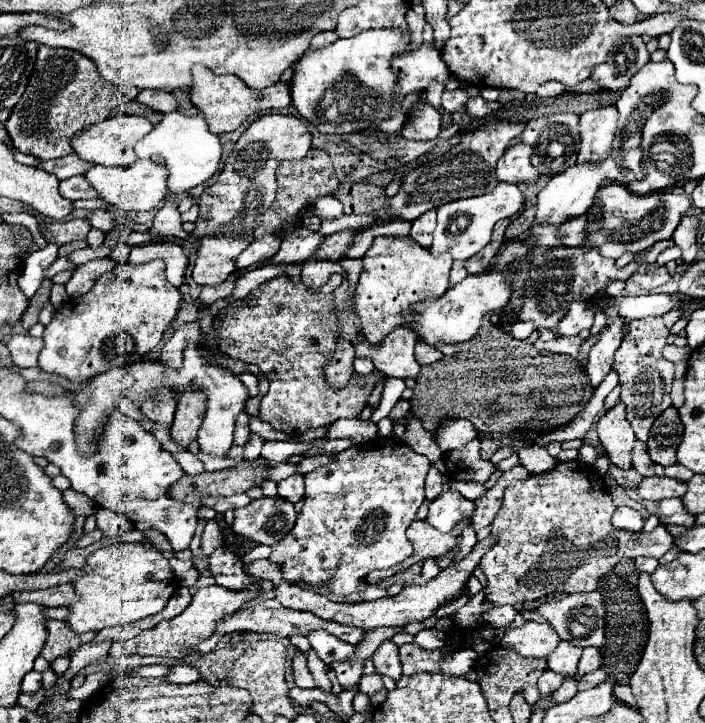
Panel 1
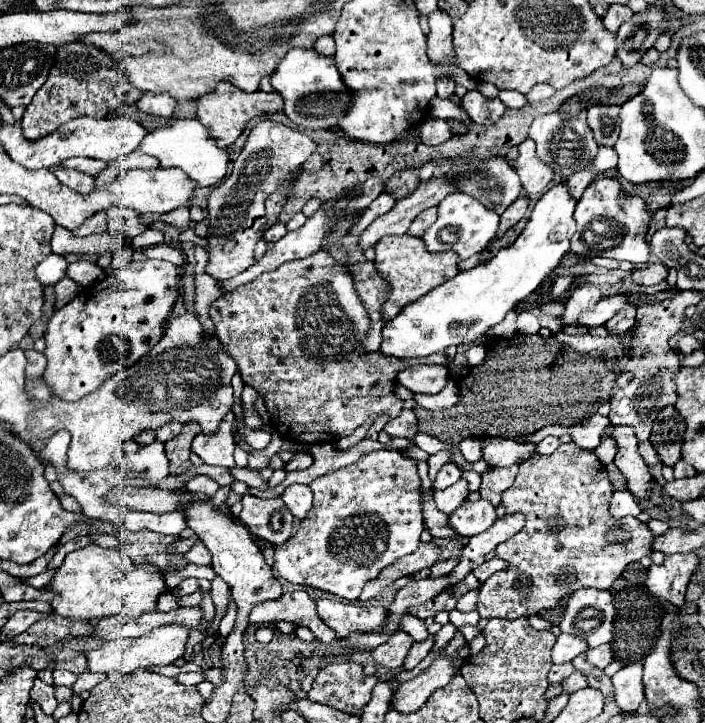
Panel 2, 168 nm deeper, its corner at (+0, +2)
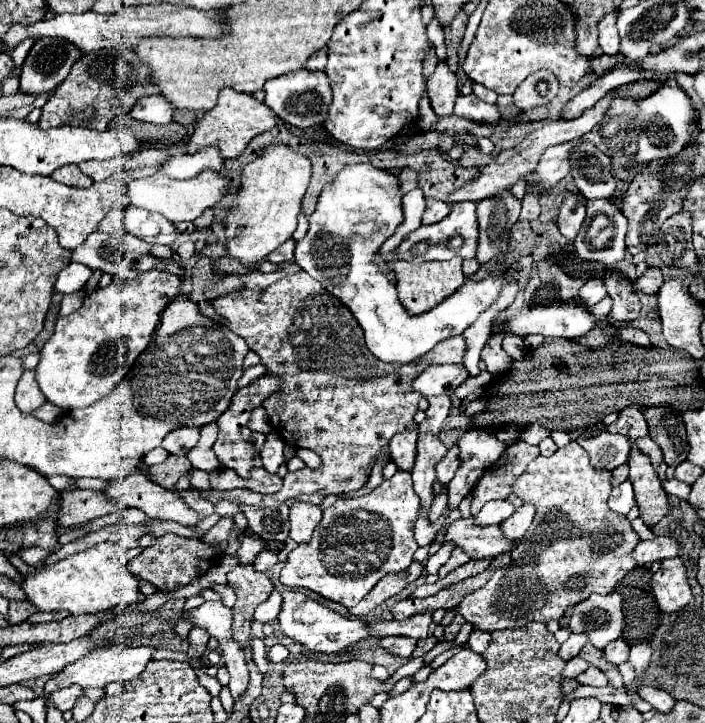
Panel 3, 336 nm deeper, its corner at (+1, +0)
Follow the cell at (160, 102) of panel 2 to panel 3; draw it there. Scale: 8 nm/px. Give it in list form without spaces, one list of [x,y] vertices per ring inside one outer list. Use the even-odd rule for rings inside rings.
[[[140,97],[132,107],[132,117],[144,123],[170,123],[172,121],[172,105],[164,101],[164,97]]]

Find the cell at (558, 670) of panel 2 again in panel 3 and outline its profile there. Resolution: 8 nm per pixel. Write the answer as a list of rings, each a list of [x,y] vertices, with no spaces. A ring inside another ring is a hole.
[[[574,657],[574,659],[570,659],[570,661],[566,663],[566,667],[564,667],[564,677],[578,677],[578,675],[584,673],[588,667],[590,667],[588,661],[584,661],[582,657]]]

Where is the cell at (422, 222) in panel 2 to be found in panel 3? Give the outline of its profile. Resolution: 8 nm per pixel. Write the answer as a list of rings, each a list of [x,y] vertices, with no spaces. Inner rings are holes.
[[[426,199],[426,211],[422,217],[422,225],[432,225],[442,221],[450,213],[450,205],[438,199]]]

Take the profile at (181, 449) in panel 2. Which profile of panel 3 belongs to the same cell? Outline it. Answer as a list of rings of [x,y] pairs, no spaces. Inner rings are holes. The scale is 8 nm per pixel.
[[[170,455],[168,461],[164,461],[160,465],[154,465],[154,467],[148,467],[148,475],[150,475],[152,483],[172,491],[176,481],[182,475],[186,475],[190,469],[192,469],[192,465],[188,465],[186,455]]]

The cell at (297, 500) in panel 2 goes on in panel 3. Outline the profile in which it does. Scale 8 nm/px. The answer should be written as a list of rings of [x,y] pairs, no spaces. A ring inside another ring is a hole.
[[[296,503],[290,509],[290,537],[296,543],[308,543],[320,519],[322,519],[322,509],[318,505]]]

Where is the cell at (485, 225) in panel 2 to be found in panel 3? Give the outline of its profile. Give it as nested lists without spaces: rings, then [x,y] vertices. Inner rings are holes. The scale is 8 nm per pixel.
[[[464,201],[454,203],[448,217],[444,217],[440,223],[434,225],[420,225],[416,231],[412,231],[398,247],[398,257],[402,261],[448,261],[454,255],[460,255],[462,259],[476,257],[476,245],[478,245],[478,221],[476,221],[476,203]],[[460,237],[460,243],[454,245],[454,239]]]

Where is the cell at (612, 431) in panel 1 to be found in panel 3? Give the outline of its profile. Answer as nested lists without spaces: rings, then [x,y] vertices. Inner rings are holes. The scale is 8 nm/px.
[[[634,445],[628,465],[630,465],[630,481],[636,493],[636,505],[640,509],[640,519],[652,529],[662,521],[662,517],[670,509],[668,495],[664,493],[660,479],[654,467],[650,465],[648,457],[644,457],[644,453],[640,453]]]

